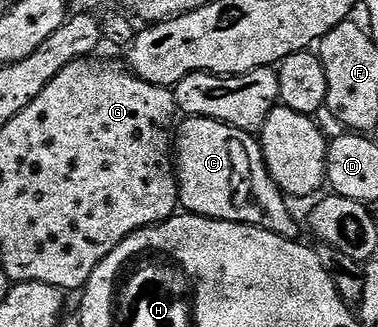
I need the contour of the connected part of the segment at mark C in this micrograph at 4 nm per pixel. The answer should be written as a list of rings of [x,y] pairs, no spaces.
[[[187,117],[184,122],[173,137],[180,206],[197,217],[255,225],[282,237],[298,238],[299,225],[287,210],[288,198],[267,170],[262,144],[245,130],[208,117]]]

